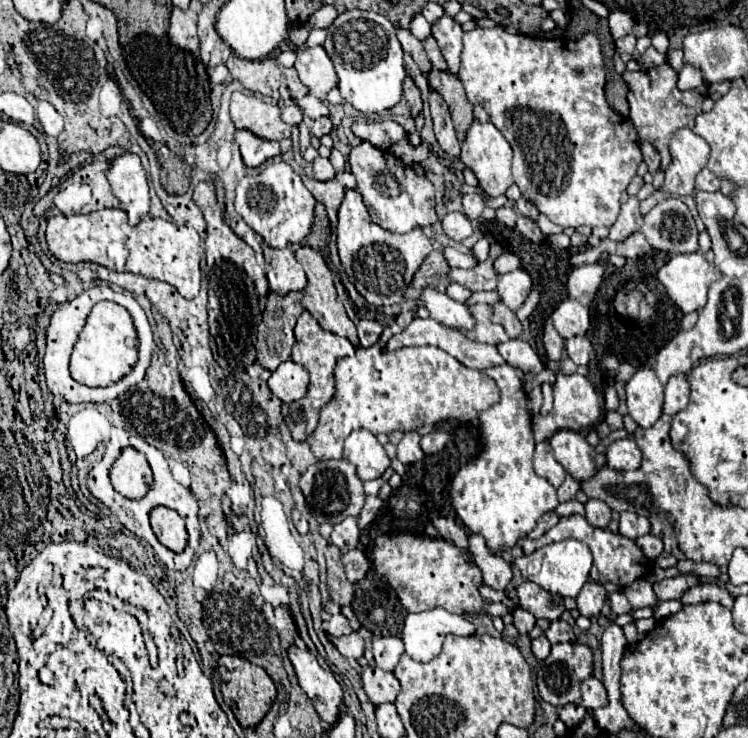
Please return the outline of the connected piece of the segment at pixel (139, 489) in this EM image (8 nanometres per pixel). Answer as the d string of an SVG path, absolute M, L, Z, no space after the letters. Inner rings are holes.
M134 448L122 450L110 470L110 480L114 490L130 500L140 500L146 496L152 484L152 470L146 456Z

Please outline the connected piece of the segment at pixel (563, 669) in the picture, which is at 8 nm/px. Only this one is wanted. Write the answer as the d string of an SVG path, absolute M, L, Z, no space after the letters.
M564 642L564 644L554 644L550 656L544 660L544 666L538 670L538 694L542 700L550 702L552 706L564 706L568 702L580 704L580 684L582 680L592 676L594 658L592 650L586 644L576 644L576 642Z

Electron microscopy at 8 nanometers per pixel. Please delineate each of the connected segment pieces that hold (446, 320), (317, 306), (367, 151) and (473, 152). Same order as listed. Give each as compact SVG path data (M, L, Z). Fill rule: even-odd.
M424 288L420 294L420 300L428 308L430 318L440 322L442 326L446 326L450 330L474 328L474 316L470 314L468 306L448 298L444 292L436 292L434 288Z
M302 246L302 248L296 250L296 260L304 266L304 272L306 272L306 276L308 276L308 284L306 284L306 288L304 288L304 300L302 300L304 308L320 322L320 326L322 326L324 330L348 338L348 340L352 342L352 346L358 348L360 342L358 342L358 336L356 336L356 326L354 326L354 322L348 318L348 314L346 314L346 310L344 310L344 304L338 300L334 286L335 275L333 272L330 272L330 268L326 266L324 258L322 258L318 252L314 252L310 246Z
M368 142L352 148L350 170L356 176L358 190L368 206L368 212L376 224L392 232L410 232L414 228L430 226L438 220L434 212L434 186L428 178L418 178L418 174L406 166L400 158L390 152L382 152Z
M474 120L474 124L470 126L466 140L462 142L462 154L460 160L476 174L480 186L490 194L490 196L500 196L506 192L508 186L514 184L510 166L512 166L512 148L506 142L506 138L498 132L498 128L488 122L488 124L480 124L478 120Z

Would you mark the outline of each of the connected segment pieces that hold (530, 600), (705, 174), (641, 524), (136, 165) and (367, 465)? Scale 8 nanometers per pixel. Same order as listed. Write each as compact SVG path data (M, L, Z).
M524 580L518 588L518 604L520 608L528 610L536 618L546 618L546 620L558 620L564 612L564 598L562 596L552 596L548 590L542 586Z
M704 168L704 170L696 176L696 190L718 192L718 190L720 190L720 180L718 180L708 168Z
M622 512L620 514L620 534L636 540L638 536L644 536L650 532L650 522L646 520L646 516L638 516L634 512Z
M130 152L114 158L106 176L114 196L122 202L122 208L128 214L128 222L136 226L150 210L148 178L140 158Z
M354 430L344 442L344 456L356 466L360 480L374 480L384 474L390 466L390 458L384 446L368 430Z

